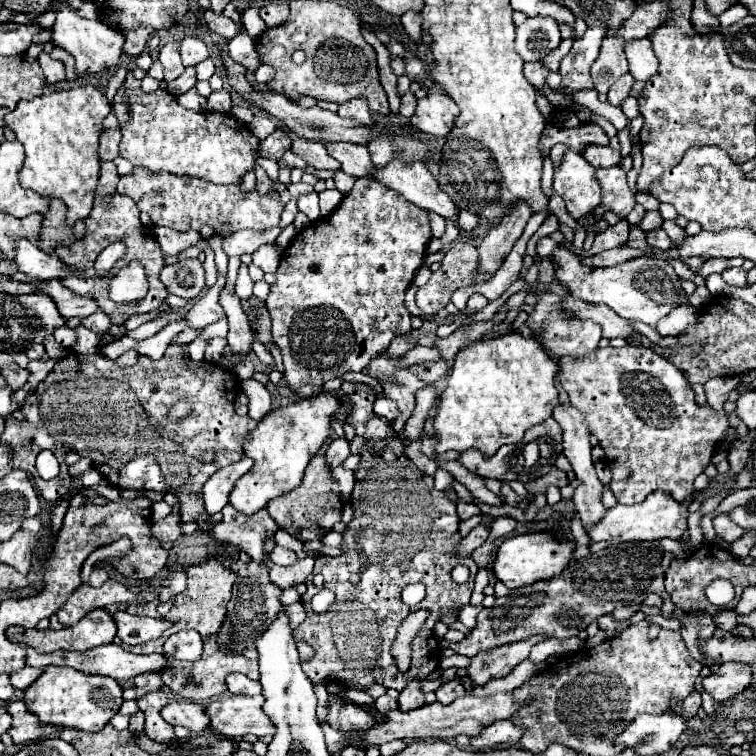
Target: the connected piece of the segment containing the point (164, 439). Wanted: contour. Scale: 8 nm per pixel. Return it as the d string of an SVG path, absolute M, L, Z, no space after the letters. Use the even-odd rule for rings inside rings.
M169 344L167 354L161 360L139 356L137 364L133 364L131 368L119 366L117 360L107 358L101 352L77 354L75 358L79 360L79 364L71 364L71 370L63 374L63 380L69 380L77 372L81 372L85 376L103 378L103 382L99 382L99 386L87 386L87 390L67 390L67 394L55 394L55 390L51 390L51 394L41 394L39 398L35 394L29 394L25 404L21 406L25 420L19 422L17 418L11 418L11 416L5 418L7 424L5 424L5 432L1 434L1 442L7 442L13 448L13 468L21 468L21 470L29 472L33 476L41 496L45 500L57 502L73 490L73 484L65 484L71 480L65 470L67 452L77 452L83 458L91 458L91 450L93 450L93 458L91 458L93 468L97 472L101 472L103 466L107 466L107 462L103 462L103 458L95 458L95 446L103 446L103 442L147 442L147 446L151 446L151 450L155 450L155 454L159 454L159 470L151 470L151 486L135 486L135 490L157 490L157 492L177 494L181 500L183 522L189 522L189 520L203 522L203 518L209 518L203 510L203 496L201 496L203 484L219 468L243 458L243 440L257 426L255 420L251 420L249 416L239 416L233 408L235 398L239 394L239 384L237 384L235 374L217 366L217 364L211 364L211 362L201 362L201 364L193 362L189 358L187 344ZM181 396L191 398L193 414L181 422L169 422L167 410ZM43 450L51 450L61 464L61 472L53 480L41 480L41 476L37 474L37 468L35 468L35 458ZM207 450L215 452L213 462L201 460Z

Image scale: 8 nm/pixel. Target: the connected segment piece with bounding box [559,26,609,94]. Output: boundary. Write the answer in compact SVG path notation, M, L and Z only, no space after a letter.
M589 26L585 36L573 42L571 52L561 60L559 74L561 74L561 86L567 94L573 90L587 90L593 88L593 82L589 78L589 68L597 60L601 50L601 40L607 36L607 28Z

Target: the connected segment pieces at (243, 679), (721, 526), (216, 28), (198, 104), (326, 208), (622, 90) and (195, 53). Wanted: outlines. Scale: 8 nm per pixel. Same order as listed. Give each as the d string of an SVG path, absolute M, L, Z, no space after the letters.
M233 672L227 676L227 686L229 686L231 694L245 694L245 696L261 694L261 684L239 672Z
M715 514L713 518L713 526L715 526L715 532L719 538L723 538L725 542L735 542L737 538L741 538L745 534L745 530L741 526L737 526L729 514Z
M205 10L205 22L213 32L217 32L225 38L233 38L237 32L244 29L241 23L237 24L225 16L217 16L217 14L213 14L213 10Z
M191 88L189 92L185 92L185 94L179 96L179 104L181 104L183 108L189 108L189 110L205 112L205 108L207 108L207 98L203 98L203 96L197 92L197 88Z
M335 188L335 190L325 190L325 192L321 192L319 198L321 198L321 214L327 216L327 214L331 214L331 212L339 206L343 194Z
M627 72L627 74L623 74L619 80L615 80L615 84L611 86L611 90L609 90L609 104L613 104L613 106L619 106L627 96L629 96L629 90L631 90L631 86L633 86L633 82L635 82L635 78Z
M187 36L181 42L181 58L183 58L185 66L195 66L195 64L203 62L205 58L209 58L209 50L203 40L199 40L195 36Z

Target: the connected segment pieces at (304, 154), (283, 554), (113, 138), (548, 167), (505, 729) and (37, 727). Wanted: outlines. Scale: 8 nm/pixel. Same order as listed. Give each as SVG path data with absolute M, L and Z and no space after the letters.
M293 138L291 142L291 150L301 156L309 166L313 168L325 168L325 170L333 170L337 172L341 166L335 158L331 158L325 150L325 144L321 142L311 142L311 140L303 140L303 138Z
M275 546L269 556L271 556L271 560L275 564L281 564L281 566L289 566L289 564L295 564L297 562L295 552L289 550L289 548L283 548L283 546Z
M107 129L100 135L98 154L102 161L114 159L114 155L119 151L121 137L117 129Z
M549 156L543 159L543 171L541 186L544 194L551 197L553 195L554 166Z
M499 720L499 722L493 722L491 726L487 726L487 730L483 730L479 736L471 738L471 746L477 750L491 748L493 744L517 746L523 734L525 734L523 726L515 726L511 720Z
M23 700L11 702L7 706L7 712L13 718L13 724L9 728L9 736L13 738L15 744L25 744L25 742L31 742L31 740L49 738L55 732L55 726L39 722L39 718L35 718L35 714L31 714L27 710Z

